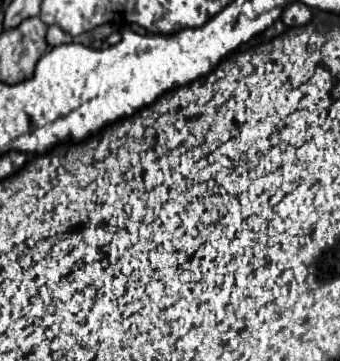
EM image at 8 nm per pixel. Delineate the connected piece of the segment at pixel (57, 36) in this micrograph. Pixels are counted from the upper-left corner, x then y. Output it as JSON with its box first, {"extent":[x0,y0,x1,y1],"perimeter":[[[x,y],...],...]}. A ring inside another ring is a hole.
{"extent":[47,25,75,47],"perimeter":[[[51,25],[49,31],[47,31],[47,43],[49,43],[51,47],[63,45],[63,43],[73,43],[73,41],[75,41],[75,39],[73,39],[69,33],[63,33],[57,25]]]}

